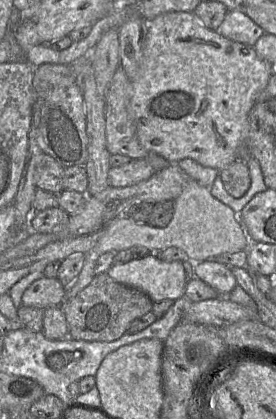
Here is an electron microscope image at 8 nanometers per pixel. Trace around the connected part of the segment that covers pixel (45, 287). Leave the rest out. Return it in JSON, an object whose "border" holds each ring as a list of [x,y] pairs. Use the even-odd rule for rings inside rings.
{"border":[[[42,278],[34,281],[22,295],[22,305],[27,307],[36,307],[42,310],[52,307],[61,306],[64,302],[66,286],[59,279]]]}

